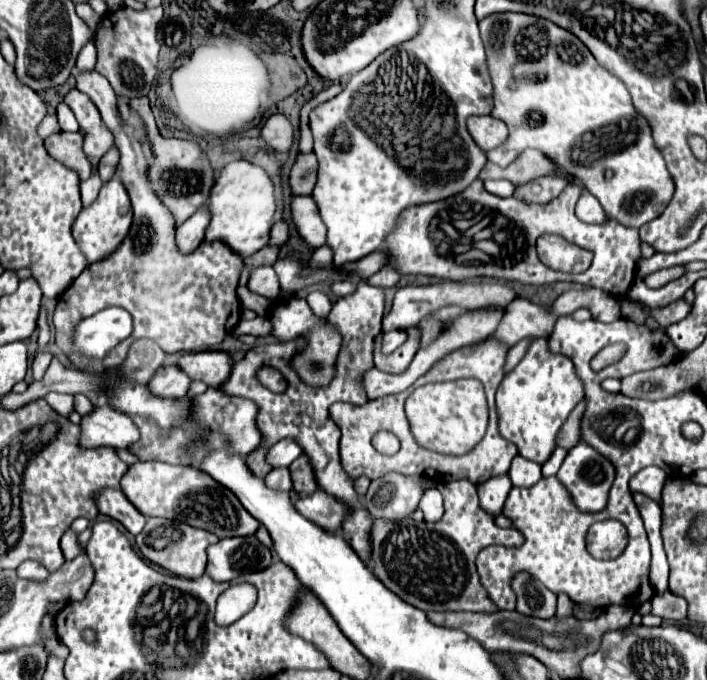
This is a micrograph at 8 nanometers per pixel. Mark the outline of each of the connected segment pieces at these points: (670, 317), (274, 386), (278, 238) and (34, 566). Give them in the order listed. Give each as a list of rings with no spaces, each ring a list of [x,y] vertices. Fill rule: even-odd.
[[[686,300],[676,302],[676,306],[666,306],[664,310],[652,310],[652,316],[660,322],[660,326],[672,326],[680,320],[684,320],[690,314],[690,304],[686,304]]]
[[[262,368],[262,370],[258,372],[258,378],[260,378],[262,384],[266,384],[266,386],[268,386],[270,390],[274,390],[274,392],[284,392],[284,390],[286,390],[284,378],[280,376],[280,372],[276,372],[276,370],[272,370],[272,368]]]
[[[278,220],[274,226],[272,226],[272,242],[270,244],[284,244],[288,240],[288,224],[284,220]]]
[[[26,560],[18,566],[18,574],[48,574],[48,570],[36,560]]]

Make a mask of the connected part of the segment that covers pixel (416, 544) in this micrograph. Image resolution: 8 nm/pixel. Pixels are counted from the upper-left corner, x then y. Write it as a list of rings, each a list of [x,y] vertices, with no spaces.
[[[472,482],[438,483],[437,489],[443,496],[444,514],[434,524],[412,522],[410,516],[394,522],[372,518],[368,566],[388,590],[424,612],[498,612],[480,580],[474,580],[476,556],[490,544],[518,548],[524,544],[524,536],[516,528],[496,526],[494,516],[482,510]]]

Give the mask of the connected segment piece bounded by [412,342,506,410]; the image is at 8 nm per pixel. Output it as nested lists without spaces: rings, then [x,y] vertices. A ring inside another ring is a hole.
[[[484,342],[480,346],[472,344],[468,348],[460,348],[460,350],[452,352],[452,354],[448,354],[446,358],[442,358],[428,374],[418,378],[412,386],[420,388],[420,386],[430,384],[430,382],[444,382],[444,380],[458,380],[458,378],[476,378],[476,380],[480,380],[484,384],[484,392],[486,392],[486,398],[488,398],[488,410],[496,410],[494,394],[496,394],[498,384],[504,378],[504,372],[502,372],[504,354],[506,354],[506,348],[504,346],[496,346],[496,342]]]

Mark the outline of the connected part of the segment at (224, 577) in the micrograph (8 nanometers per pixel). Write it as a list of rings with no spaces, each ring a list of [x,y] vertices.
[[[256,536],[224,538],[208,546],[206,572],[216,582],[230,582],[246,572],[258,572],[272,564],[272,550],[268,550]]]

